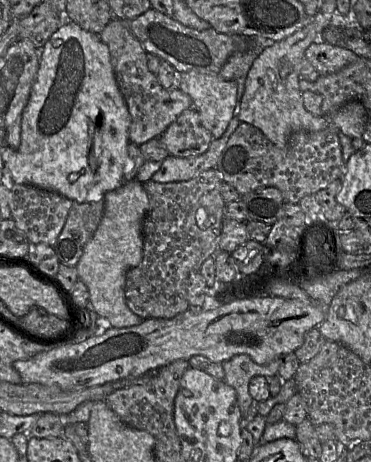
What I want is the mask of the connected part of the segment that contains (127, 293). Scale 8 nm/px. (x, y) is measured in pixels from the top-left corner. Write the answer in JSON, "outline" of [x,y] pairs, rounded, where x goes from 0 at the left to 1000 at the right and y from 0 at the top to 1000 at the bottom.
{"outline":[[[553,368],[507,392],[426,396],[402,390],[385,396],[399,420],[402,444],[383,476],[385,517],[383,565],[340,593],[334,641],[345,667],[385,693],[407,688],[461,690],[509,669],[501,645],[501,604],[515,587],[534,587],[561,556],[588,541],[606,446],[593,400],[596,377],[580,368]]]}

